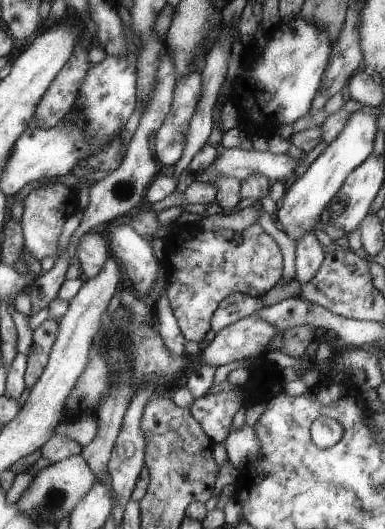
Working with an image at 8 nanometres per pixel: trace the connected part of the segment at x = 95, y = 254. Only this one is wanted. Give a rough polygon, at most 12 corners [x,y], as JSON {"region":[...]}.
{"region":[[99,229],[84,232],[75,246],[78,270],[88,279],[108,254]]}

